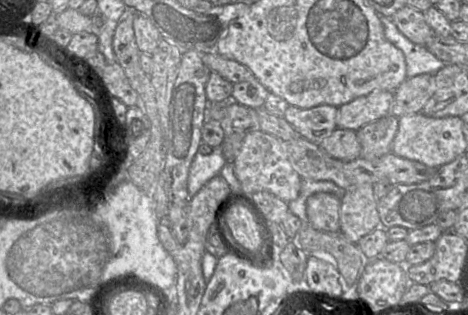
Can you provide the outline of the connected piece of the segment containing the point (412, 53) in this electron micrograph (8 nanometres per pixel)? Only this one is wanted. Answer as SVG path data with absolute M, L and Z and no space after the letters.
M380 16L386 38L405 56L407 77L422 73L434 74L446 63L430 52L425 45L413 43L400 32L391 17Z

